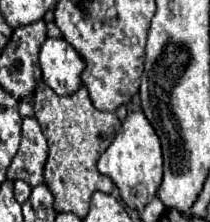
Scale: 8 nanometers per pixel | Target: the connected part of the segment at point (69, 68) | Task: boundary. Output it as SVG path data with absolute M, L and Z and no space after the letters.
M47 37L39 51L39 65L43 81L57 95L69 95L81 87L81 71L85 63L65 39Z

